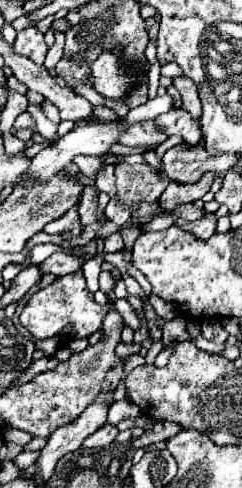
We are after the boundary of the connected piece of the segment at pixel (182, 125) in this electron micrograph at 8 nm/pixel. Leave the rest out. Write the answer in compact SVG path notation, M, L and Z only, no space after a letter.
M170 109L168 113L158 115L158 119L154 119L154 125L158 131L166 133L168 137L172 135L184 137L188 145L196 145L202 139L200 123L190 119L190 115L186 115L184 109Z

